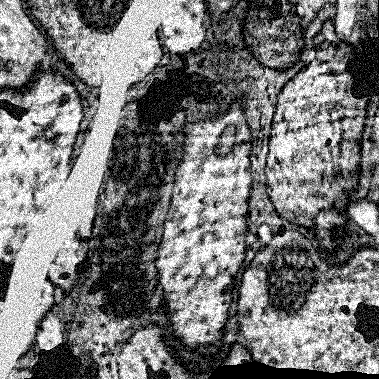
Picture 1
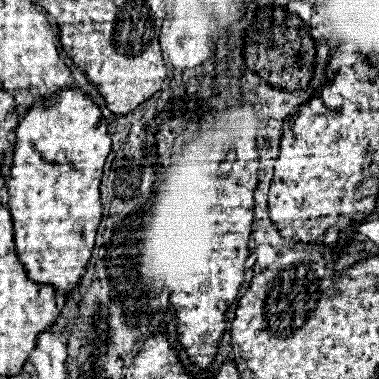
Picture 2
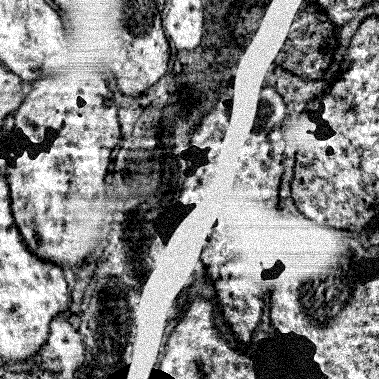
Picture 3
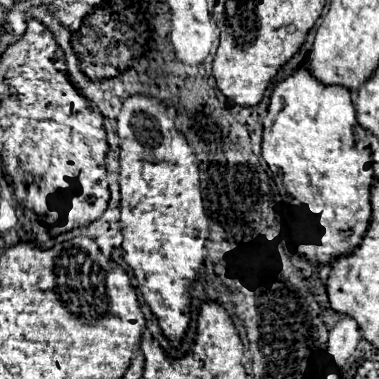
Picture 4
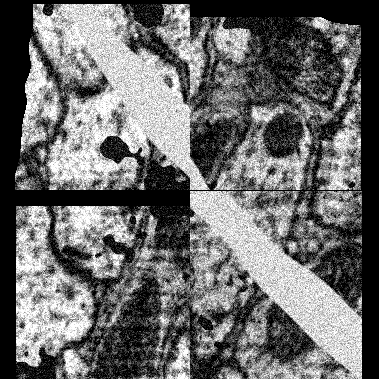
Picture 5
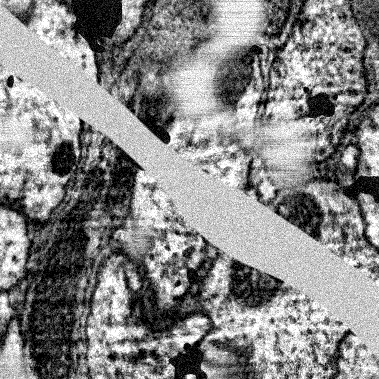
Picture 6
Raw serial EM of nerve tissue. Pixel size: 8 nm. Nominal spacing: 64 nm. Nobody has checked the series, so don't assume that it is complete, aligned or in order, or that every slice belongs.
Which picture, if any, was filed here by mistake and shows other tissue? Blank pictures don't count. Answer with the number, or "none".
none

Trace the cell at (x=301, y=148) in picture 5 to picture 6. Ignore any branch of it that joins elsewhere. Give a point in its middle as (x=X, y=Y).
(x=207, y=156)

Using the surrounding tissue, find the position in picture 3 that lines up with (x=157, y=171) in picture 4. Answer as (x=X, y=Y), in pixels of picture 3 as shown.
(x=247, y=152)

